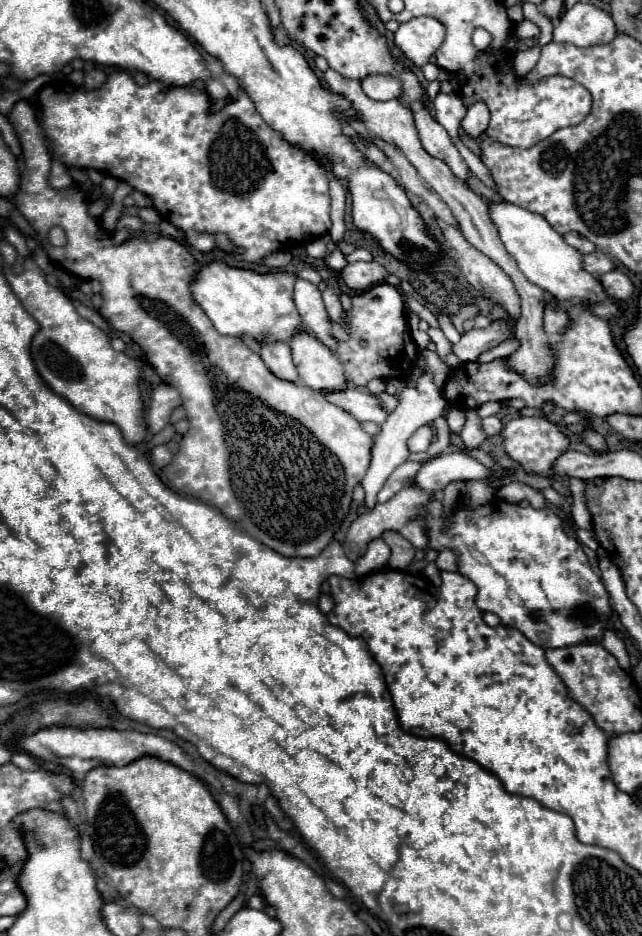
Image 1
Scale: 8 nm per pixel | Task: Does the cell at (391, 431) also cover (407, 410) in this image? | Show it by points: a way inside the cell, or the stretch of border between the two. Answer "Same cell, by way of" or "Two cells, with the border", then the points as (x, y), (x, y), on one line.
Same cell, by way of (401, 422)

